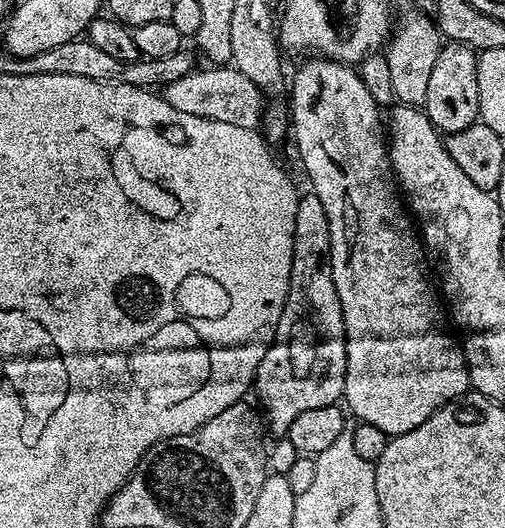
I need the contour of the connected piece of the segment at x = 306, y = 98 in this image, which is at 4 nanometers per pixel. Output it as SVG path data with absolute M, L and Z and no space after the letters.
M315 55L312 61L307 61L299 70L295 73L295 78L290 78L289 81L289 93L291 89L291 101L289 100L289 125L293 130L293 137L295 133L295 145L299 148L299 157L303 160L303 169L307 172L307 177L311 180L311 189L310 192L317 198L321 199L321 207L325 211L325 215L329 215L329 235L331 236L331 270L333 271L333 287L337 287L337 299L341 299L341 311L343 312L343 318L345 319L345 335L347 336L347 374L345 375L345 387L343 388L342 400L347 401L346 408L349 410L351 408L350 416L354 418L356 422L372 425L373 427L379 428L381 431L385 431L388 435L388 438L396 437L401 435L405 431L413 431L413 427L417 427L421 423L425 423L425 419L429 419L429 415L433 415L436 411L442 407L442 405L447 405L451 401L457 400L459 397L463 396L464 393L468 392L471 389L471 380L469 379L469 371L467 370L467 361L463 357L463 351L460 345L460 342L457 340L455 342L455 337L453 334L447 330L447 321L448 318L445 316L444 306L441 304L440 294L437 292L436 286L433 284L431 286L431 281L427 278L427 273L423 270L423 257L425 261L425 246L421 240L420 234L417 232L416 222L413 220L412 214L409 212L404 198L401 196L400 190L397 188L397 182L395 179L395 173L391 170L391 155L387 148L387 138L385 136L385 125L381 120L381 107L373 99L373 95L369 95L368 89L365 87L365 83L361 83L358 72L350 64L337 61L334 59L328 59L322 55Z

